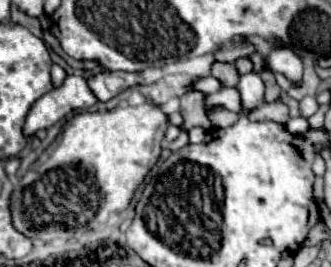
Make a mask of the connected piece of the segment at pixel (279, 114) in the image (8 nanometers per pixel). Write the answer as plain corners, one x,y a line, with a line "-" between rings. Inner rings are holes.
276,100
276,102
266,102
266,104
262,104
260,108
256,108
256,110
250,114
250,120
254,120
254,122
272,120
272,122
286,124
286,122
288,122
288,106
282,104
280,100

